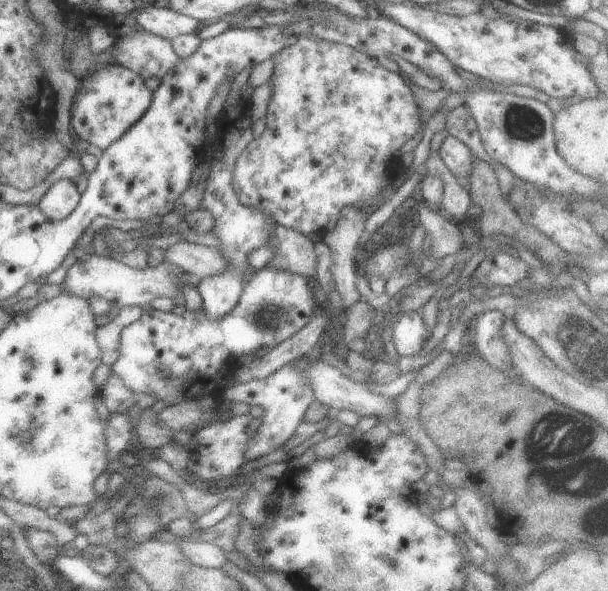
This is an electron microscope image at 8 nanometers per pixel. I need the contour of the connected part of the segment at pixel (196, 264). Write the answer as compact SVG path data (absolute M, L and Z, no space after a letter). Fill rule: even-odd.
M181 241L169 247L164 260L181 266L185 273L202 279L218 275L226 269L224 255L213 246Z

